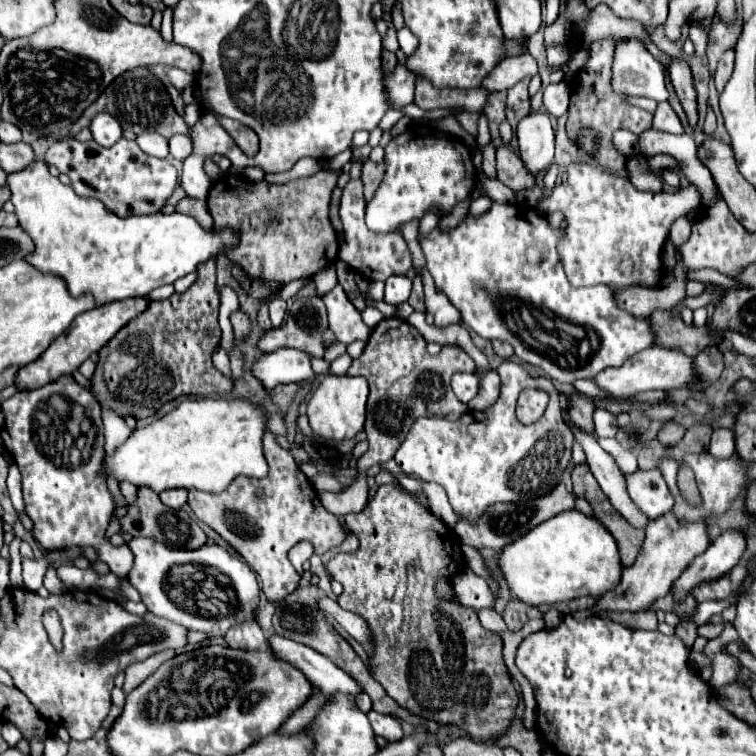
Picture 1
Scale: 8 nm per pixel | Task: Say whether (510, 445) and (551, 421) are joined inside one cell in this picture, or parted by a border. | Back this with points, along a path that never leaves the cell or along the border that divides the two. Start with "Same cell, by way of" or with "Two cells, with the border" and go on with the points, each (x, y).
Same cell, by way of (512, 451)

